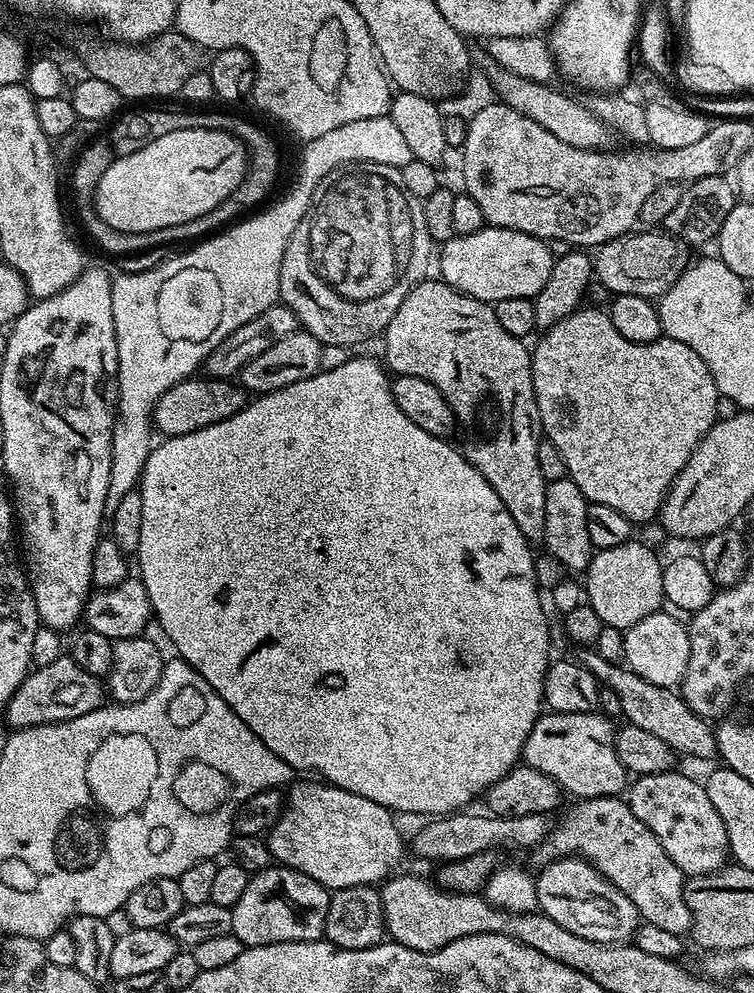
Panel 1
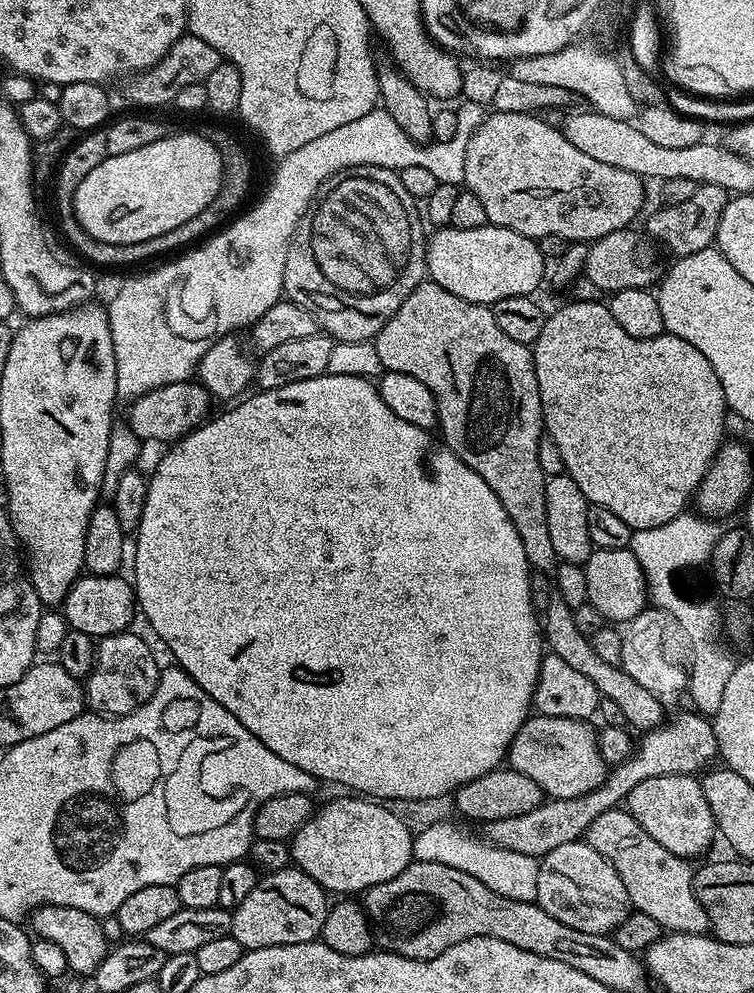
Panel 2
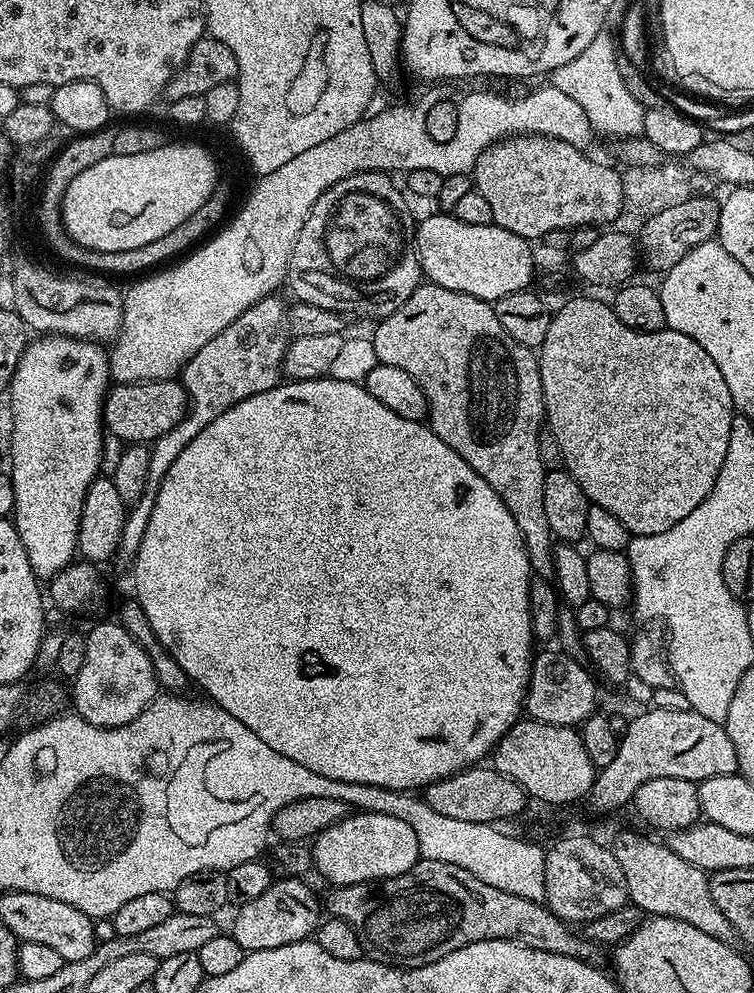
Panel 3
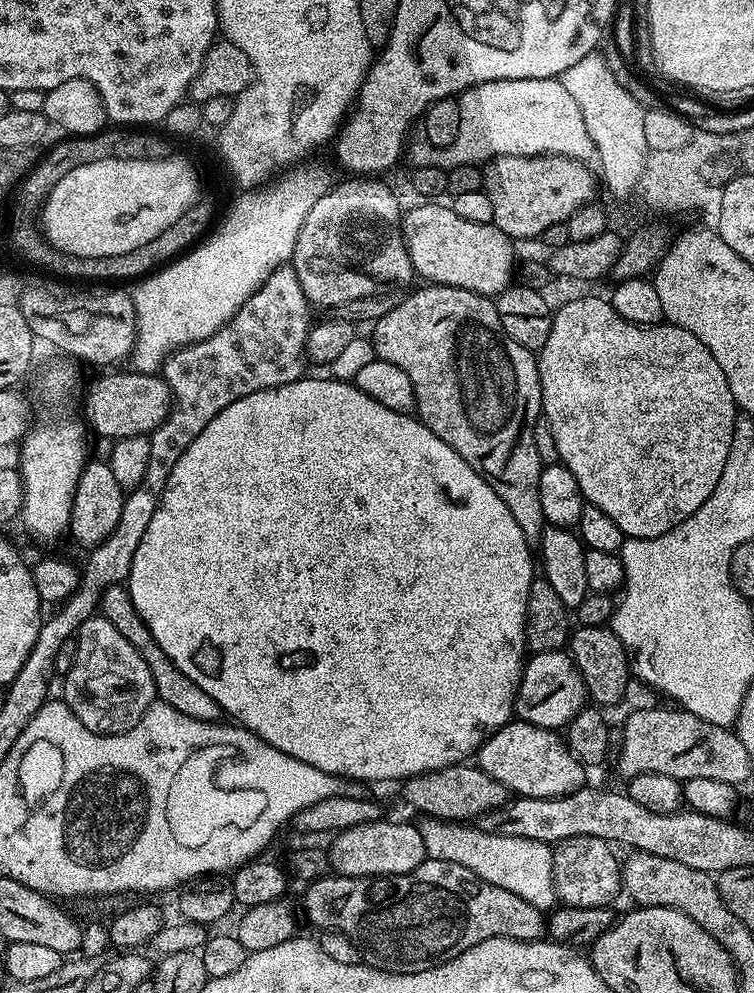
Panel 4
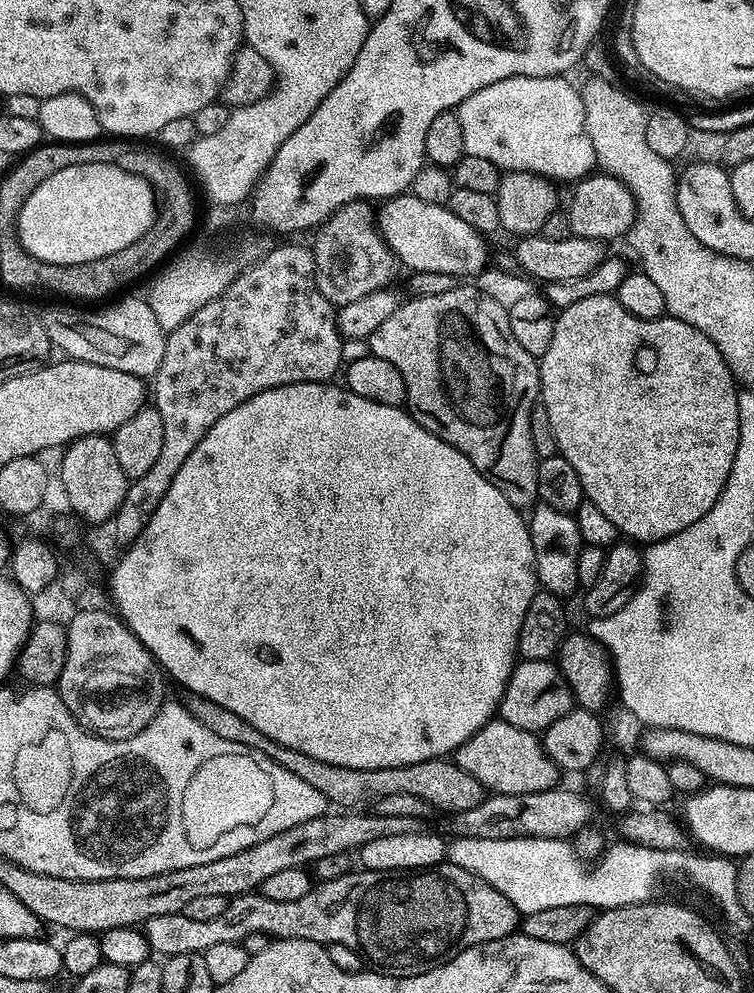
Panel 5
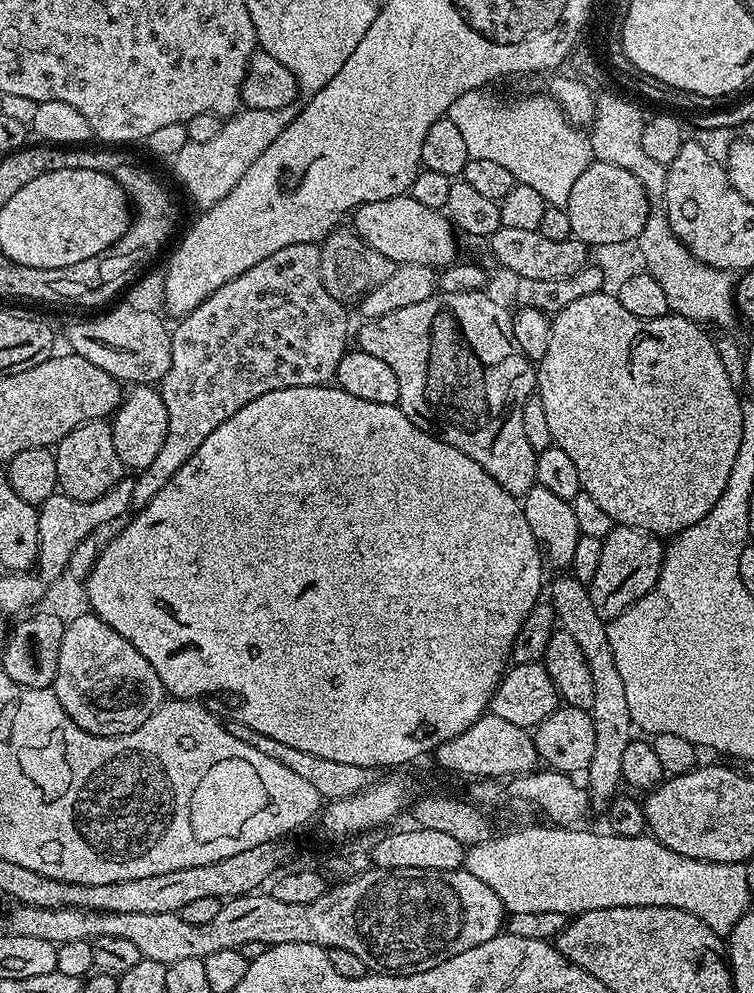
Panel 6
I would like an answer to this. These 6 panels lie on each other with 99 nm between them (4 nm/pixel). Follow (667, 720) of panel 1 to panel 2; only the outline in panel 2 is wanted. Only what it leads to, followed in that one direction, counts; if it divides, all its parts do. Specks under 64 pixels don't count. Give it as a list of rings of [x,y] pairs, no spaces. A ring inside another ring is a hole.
[[[559,598],[553,599],[550,607],[543,609],[542,636],[551,655],[562,658],[562,662],[569,664],[573,670],[579,670],[585,678],[590,678],[590,682],[594,682],[594,686],[600,692],[601,697],[610,699],[622,709],[633,729],[640,728],[641,733],[646,733],[652,731],[653,728],[659,728],[666,720],[664,708],[660,705],[661,697],[640,686],[630,674],[624,672],[621,665],[611,664],[603,660],[594,651],[591,639],[583,636],[574,626],[572,609],[570,606],[566,606],[564,600]]]

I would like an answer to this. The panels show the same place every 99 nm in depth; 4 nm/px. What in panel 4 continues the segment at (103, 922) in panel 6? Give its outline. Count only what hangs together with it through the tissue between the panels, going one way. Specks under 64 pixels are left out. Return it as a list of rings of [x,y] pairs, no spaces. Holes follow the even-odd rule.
[[[425,860],[414,870],[406,874],[394,874],[393,876],[341,876],[339,874],[329,874],[323,880],[314,880],[307,885],[304,892],[304,916],[316,927],[316,930],[327,930],[330,932],[341,932],[346,938],[358,946],[363,963],[371,968],[383,968],[386,972],[405,972],[414,974],[422,970],[430,970],[458,958],[470,946],[478,946],[478,942],[486,942],[486,938],[510,938],[511,940],[539,940],[546,932],[546,916],[543,911],[530,902],[518,898],[518,894],[510,894],[510,890],[502,890],[502,886],[494,886],[482,878],[478,878],[466,866],[455,864],[454,862],[442,862],[441,860]]]

